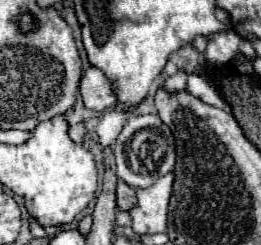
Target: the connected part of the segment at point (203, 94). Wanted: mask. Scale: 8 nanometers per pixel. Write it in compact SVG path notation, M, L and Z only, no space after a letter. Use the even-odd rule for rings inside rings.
M190 74L188 82L186 82L186 92L190 92L192 96L196 96L198 100L202 100L204 104L210 104L210 106L216 106L216 108L222 108L222 110L230 110L228 104L218 94L216 86L206 76Z

